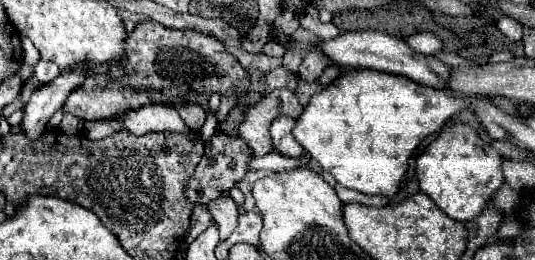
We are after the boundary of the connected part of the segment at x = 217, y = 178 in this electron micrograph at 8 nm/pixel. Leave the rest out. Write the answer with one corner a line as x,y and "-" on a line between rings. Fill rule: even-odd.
214,134
210,146
206,146
206,152
194,172
194,176
188,182
186,194
190,198
192,204
208,204
210,200
214,200
220,192
228,192
232,190
244,176
246,176
246,168
248,162
252,158
250,146
238,138
238,136
226,136
226,134

